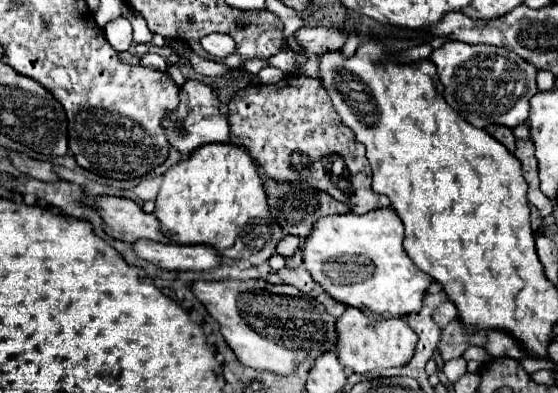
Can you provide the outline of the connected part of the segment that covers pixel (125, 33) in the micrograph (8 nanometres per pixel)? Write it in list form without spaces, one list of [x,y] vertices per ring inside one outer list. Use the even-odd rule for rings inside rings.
[[[123,17],[115,19],[115,21],[109,21],[103,29],[105,33],[105,39],[111,43],[111,47],[115,51],[127,51],[131,45],[133,45],[133,29],[131,29],[131,23]]]

